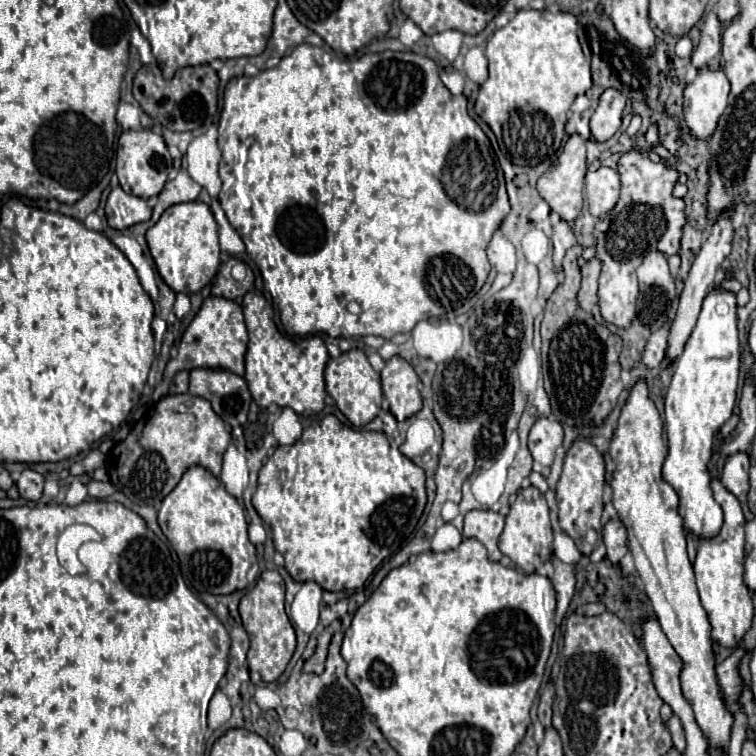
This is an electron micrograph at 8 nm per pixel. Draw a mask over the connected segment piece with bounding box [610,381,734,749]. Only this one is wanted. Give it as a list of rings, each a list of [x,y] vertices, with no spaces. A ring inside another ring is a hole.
[[[638,381],[628,403],[622,407],[618,429],[610,441],[610,455],[616,463],[612,477],[614,507],[628,529],[630,553],[660,627],[682,659],[682,693],[686,693],[686,699],[694,705],[694,717],[702,733],[722,749],[722,745],[730,741],[730,725],[734,721],[730,721],[730,713],[726,713],[726,701],[722,701],[722,689],[718,689],[718,677],[714,677],[714,641],[686,551],[686,531],[678,513],[678,495],[662,481],[662,465],[668,453],[662,433],[662,419],[648,397],[646,383]]]

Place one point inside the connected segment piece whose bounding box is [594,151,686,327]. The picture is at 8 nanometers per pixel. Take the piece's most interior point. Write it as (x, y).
(647, 215)

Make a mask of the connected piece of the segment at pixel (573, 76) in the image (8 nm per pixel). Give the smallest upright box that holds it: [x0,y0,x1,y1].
[476,9,592,165]

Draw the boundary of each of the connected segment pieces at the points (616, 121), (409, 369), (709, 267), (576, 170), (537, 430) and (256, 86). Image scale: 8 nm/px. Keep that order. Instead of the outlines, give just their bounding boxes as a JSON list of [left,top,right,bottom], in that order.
[[590,89,626,143],[380,357,422,421],[666,213,734,363],[538,133,586,221],[528,417,564,475],[218,43,510,339]]

